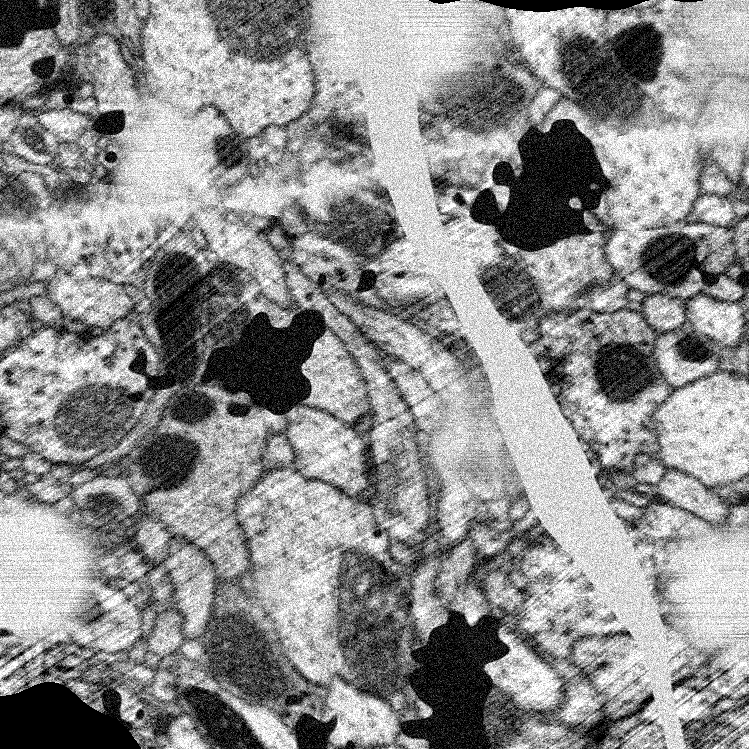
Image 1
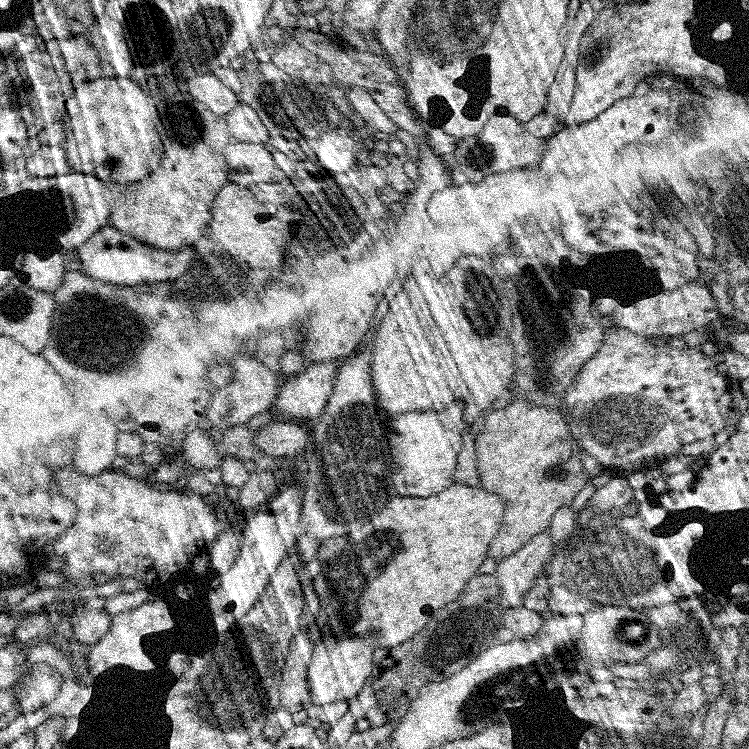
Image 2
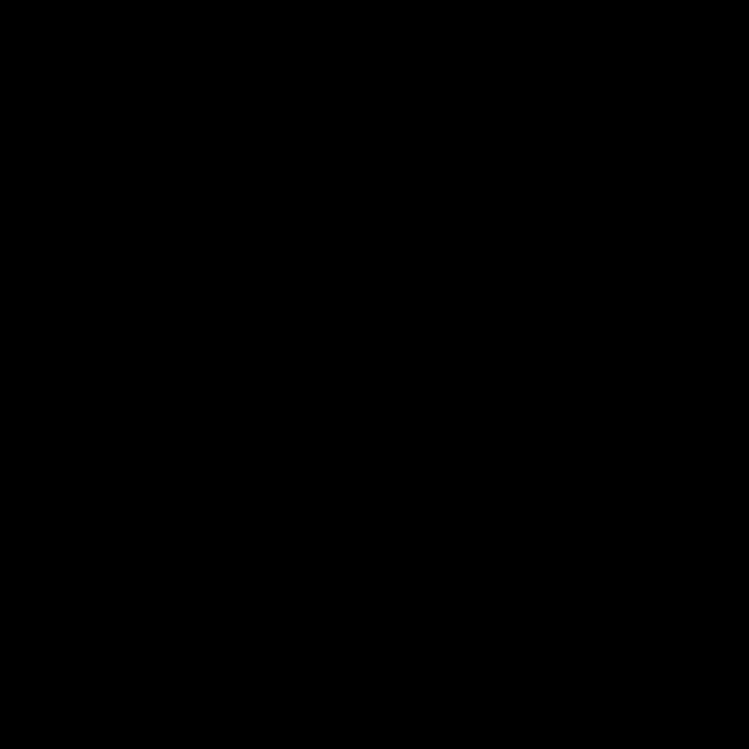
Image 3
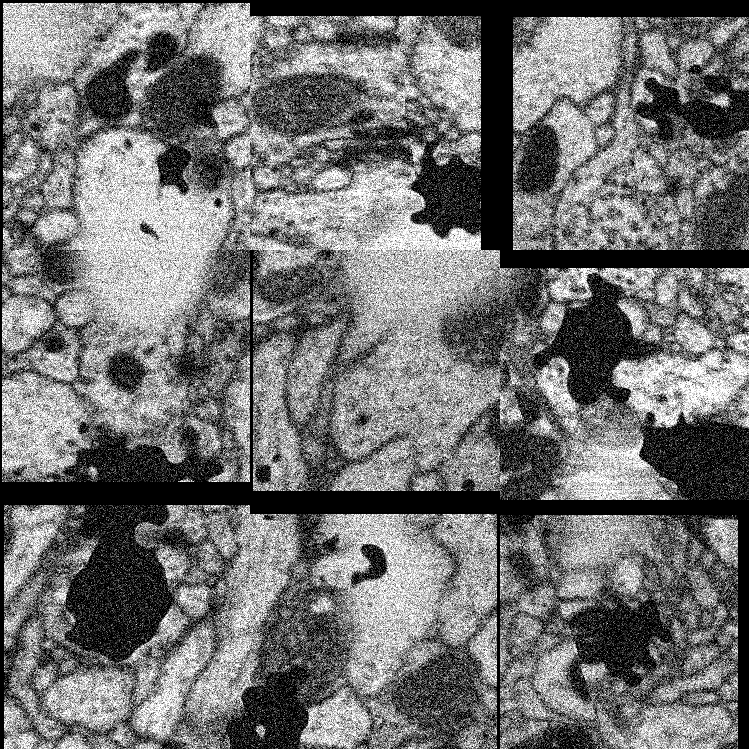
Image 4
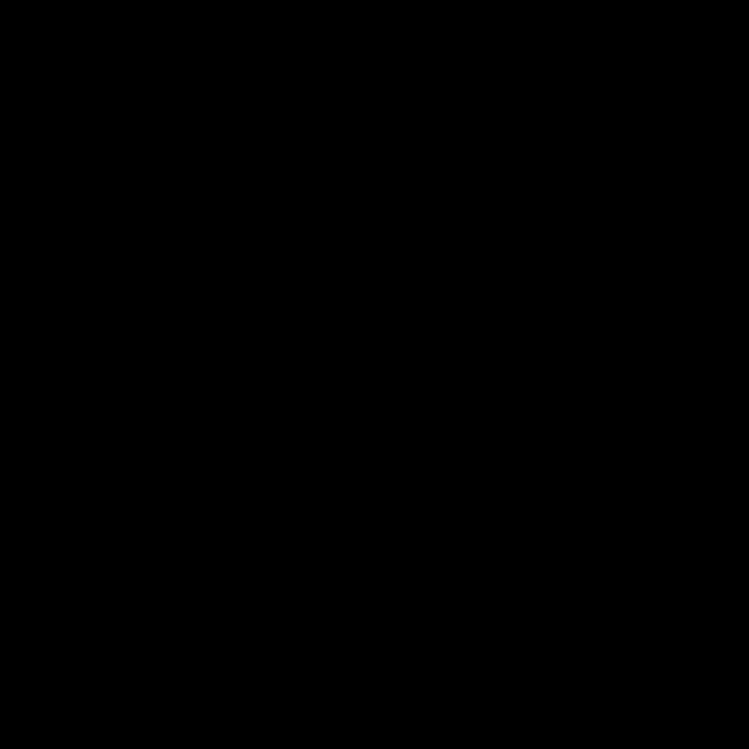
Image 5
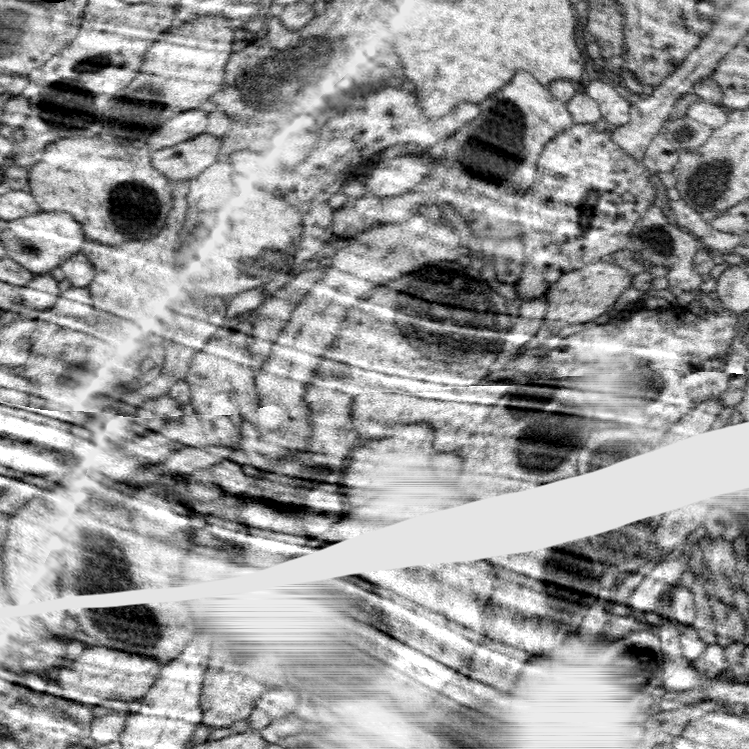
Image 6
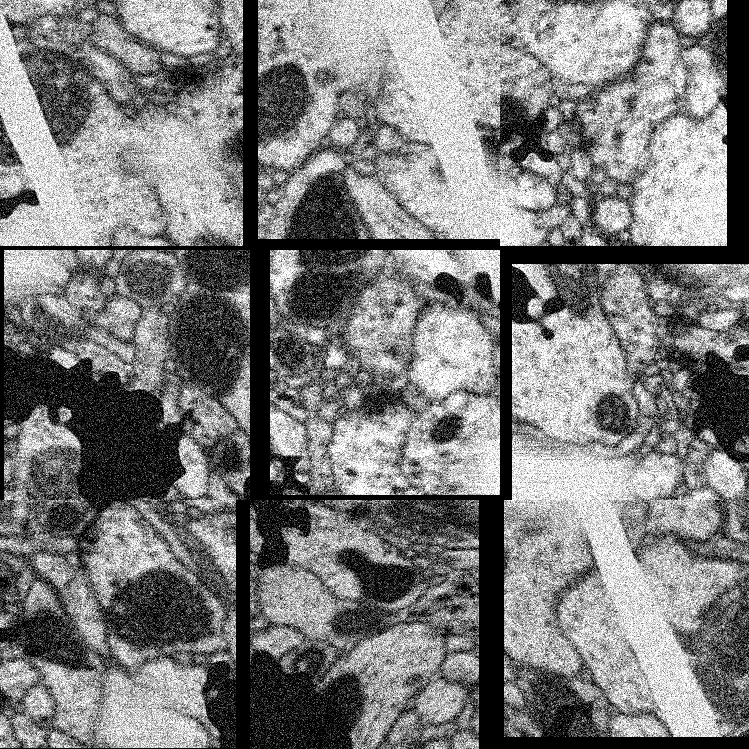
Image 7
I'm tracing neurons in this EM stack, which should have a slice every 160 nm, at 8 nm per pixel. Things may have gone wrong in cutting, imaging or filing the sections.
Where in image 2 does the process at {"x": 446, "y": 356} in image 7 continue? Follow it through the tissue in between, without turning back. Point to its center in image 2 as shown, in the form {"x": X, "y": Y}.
{"x": 690, "y": 311}

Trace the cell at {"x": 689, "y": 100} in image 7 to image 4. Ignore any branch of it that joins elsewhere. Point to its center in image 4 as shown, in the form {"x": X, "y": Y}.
{"x": 55, "y": 355}

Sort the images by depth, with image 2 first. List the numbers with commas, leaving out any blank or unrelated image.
2, 1, 4, 6, 7

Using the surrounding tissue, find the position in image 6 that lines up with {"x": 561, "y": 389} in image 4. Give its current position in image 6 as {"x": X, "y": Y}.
{"x": 554, "y": 361}

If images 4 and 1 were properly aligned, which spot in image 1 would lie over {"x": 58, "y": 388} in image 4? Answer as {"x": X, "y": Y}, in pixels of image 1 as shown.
{"x": 688, "y": 399}

